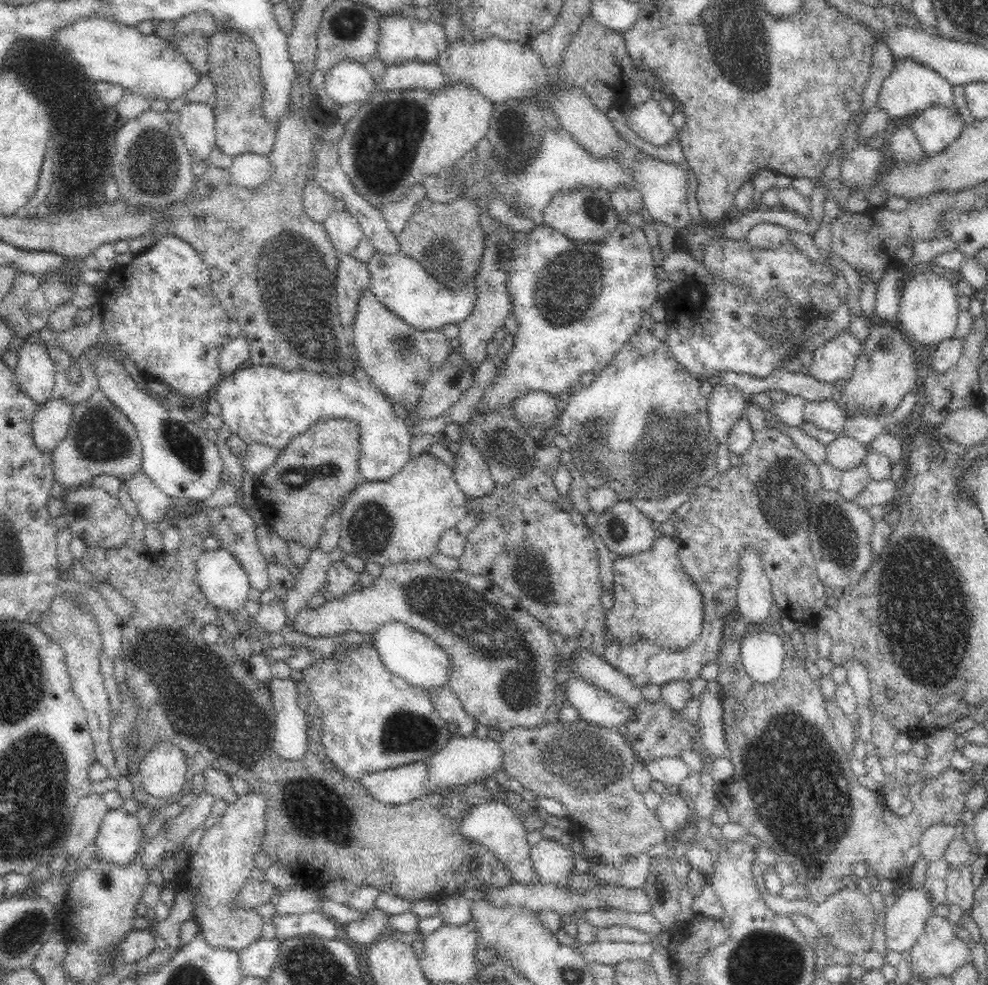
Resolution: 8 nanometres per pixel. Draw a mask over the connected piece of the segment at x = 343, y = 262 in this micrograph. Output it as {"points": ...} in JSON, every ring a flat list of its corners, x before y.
{"points":[[339,254,339,258,334,293,337,295,341,326,350,331,358,317,360,298,366,290,370,290,370,269,367,263,354,259,351,254]]}

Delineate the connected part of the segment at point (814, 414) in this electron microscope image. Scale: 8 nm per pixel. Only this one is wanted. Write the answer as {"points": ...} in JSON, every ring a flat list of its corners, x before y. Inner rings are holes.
{"points":[[824,398,816,402,806,402,801,422,811,424,820,430,841,434,846,419,833,398]]}

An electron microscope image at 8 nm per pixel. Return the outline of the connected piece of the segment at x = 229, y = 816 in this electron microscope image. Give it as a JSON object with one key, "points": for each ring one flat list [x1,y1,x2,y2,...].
{"points":[[257,792,250,797,239,798,229,804,222,821,205,830,205,834,198,845,189,847,190,864,188,868,179,869,173,863,168,868,168,884,174,892,186,887,192,893,191,916,199,928,200,934,208,947,213,950,234,951,236,954,243,952,248,946,261,939,264,917,254,907,242,905,238,896,242,894,248,882,254,878,252,870,257,868,257,856,262,853,261,845,265,834,265,803]]}

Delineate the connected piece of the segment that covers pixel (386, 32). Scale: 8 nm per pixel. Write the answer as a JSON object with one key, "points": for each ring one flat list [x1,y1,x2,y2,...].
{"points":[[415,15,382,16,377,20,376,56,386,65,400,64,406,61,421,63,432,62,446,42,444,28,433,20,420,21]]}

